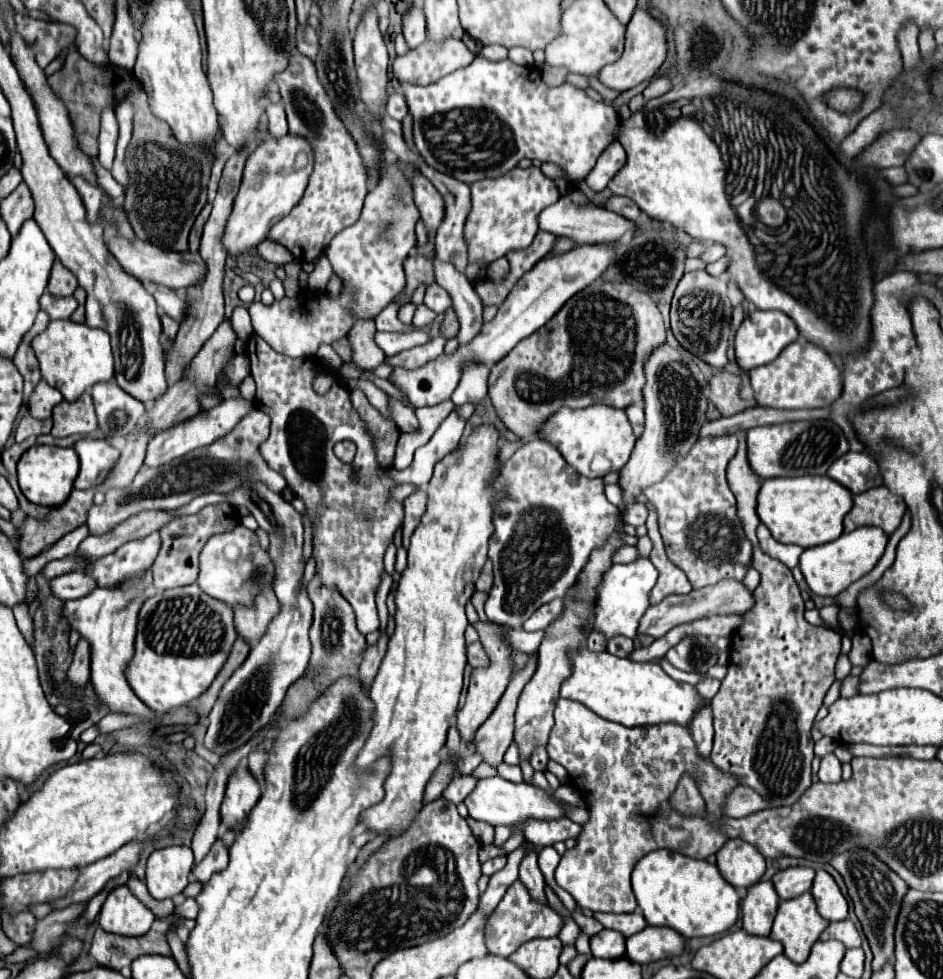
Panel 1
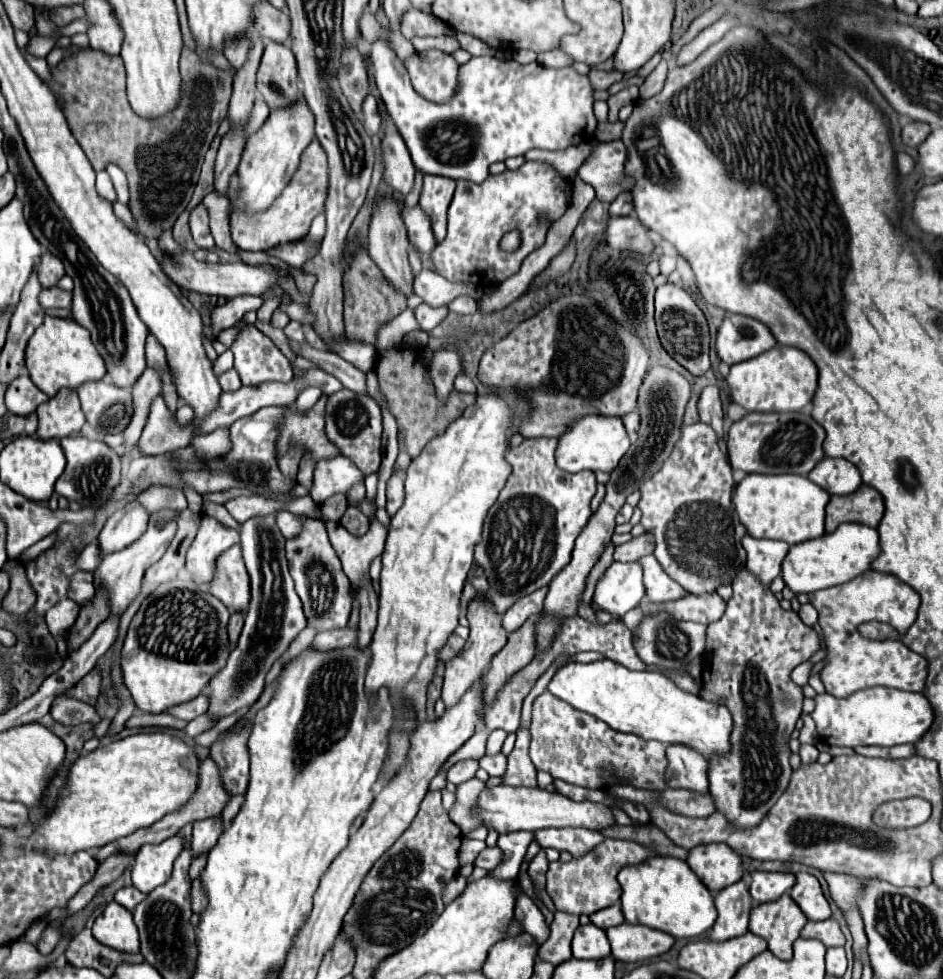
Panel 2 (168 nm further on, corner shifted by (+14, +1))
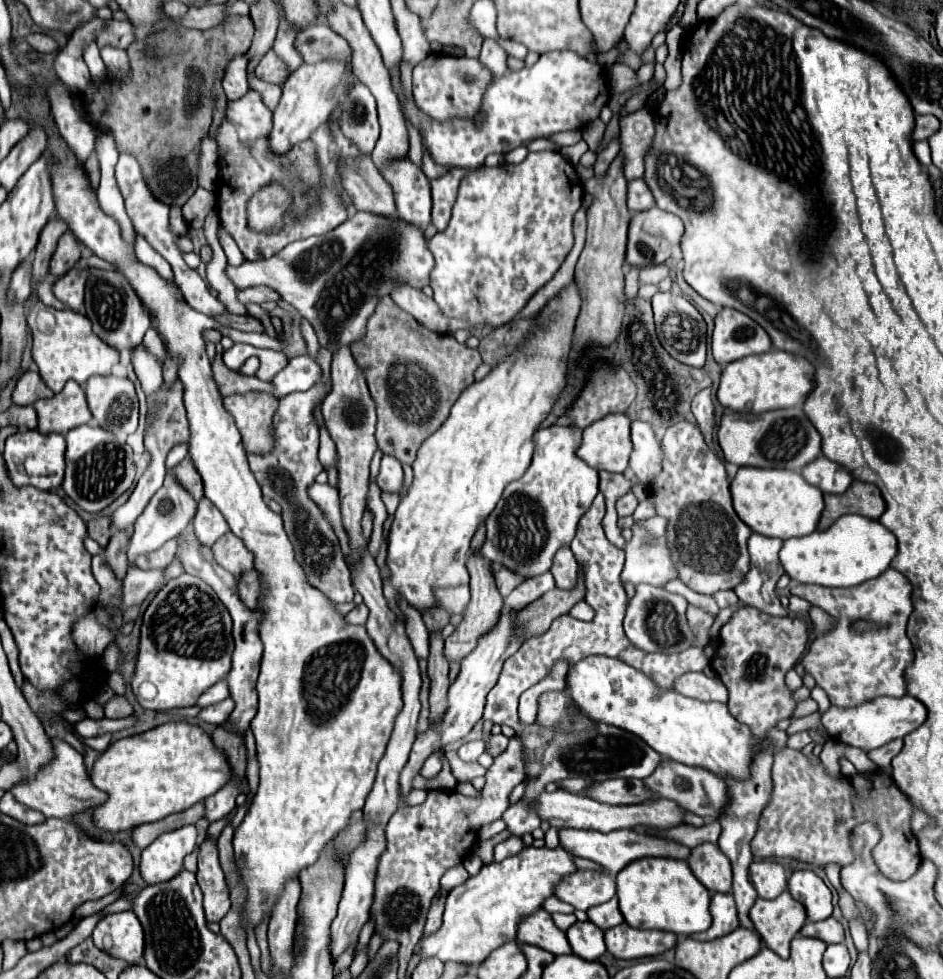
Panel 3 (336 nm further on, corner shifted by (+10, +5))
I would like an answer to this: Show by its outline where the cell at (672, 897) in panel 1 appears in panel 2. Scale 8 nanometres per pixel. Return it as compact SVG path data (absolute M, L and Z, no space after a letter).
M649 857L637 865L625 865L617 881L621 883L621 909L627 923L647 925L665 931L677 939L693 939L709 931L715 923L717 909L709 889L697 879L691 867L677 857Z

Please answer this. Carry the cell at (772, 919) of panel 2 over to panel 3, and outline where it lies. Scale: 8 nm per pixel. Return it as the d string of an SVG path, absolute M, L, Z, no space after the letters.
M787 891L771 901L757 899L749 911L749 917L759 931L763 943L779 957L789 957L791 939L807 921L805 907L791 899Z

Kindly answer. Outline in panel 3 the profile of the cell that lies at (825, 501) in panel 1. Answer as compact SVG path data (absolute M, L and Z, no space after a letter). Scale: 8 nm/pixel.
M741 467L731 481L731 497L735 513L751 531L783 541L789 537L805 537L815 531L823 511L823 493L789 469Z

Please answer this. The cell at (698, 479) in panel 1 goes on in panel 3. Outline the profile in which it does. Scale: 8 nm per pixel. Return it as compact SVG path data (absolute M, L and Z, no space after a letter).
M681 421L677 425L669 427L661 445L665 451L663 471L649 485L649 497L655 503L657 515L663 515L669 519L667 545L671 549L673 561L677 563L679 579L685 585L689 585L693 591L705 593L705 595L713 595L713 593L723 591L723 589L735 589L737 583L741 583L741 577L749 571L747 539L751 535L751 529L737 517L737 513L731 505L729 479L727 479L723 463L705 445L699 427L693 423L687 423L687 421Z

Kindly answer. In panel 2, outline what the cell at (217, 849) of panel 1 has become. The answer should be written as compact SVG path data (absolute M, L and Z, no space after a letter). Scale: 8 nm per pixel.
M219 817L213 819L203 819L193 823L193 837L191 837L191 853L193 857L199 857L207 853L211 847L215 847L219 835L223 833L225 825L221 823Z

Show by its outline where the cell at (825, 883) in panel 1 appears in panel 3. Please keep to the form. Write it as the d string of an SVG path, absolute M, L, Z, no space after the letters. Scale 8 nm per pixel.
M793 871L787 887L791 897L805 907L811 921L823 921L831 915L831 891L813 871Z

